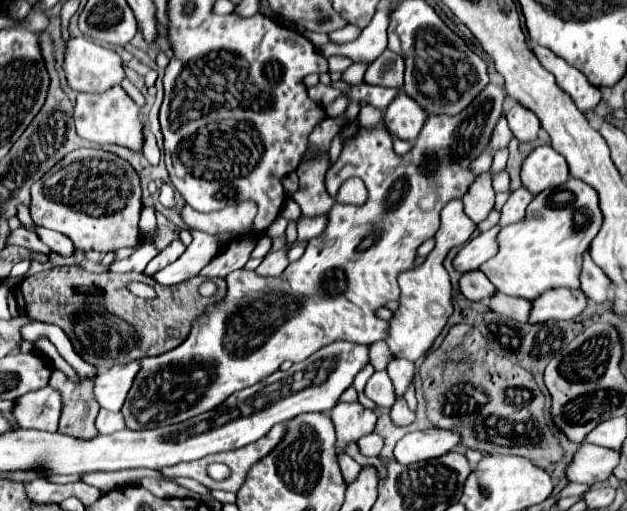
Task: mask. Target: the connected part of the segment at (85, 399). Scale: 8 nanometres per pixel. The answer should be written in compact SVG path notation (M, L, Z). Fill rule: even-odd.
M53 369L49 385L53 389L59 389L63 399L61 421L57 431L71 437L85 437L85 439L97 437L95 417L100 406L93 395L94 381L81 379L81 385L75 385L65 377L63 371Z

